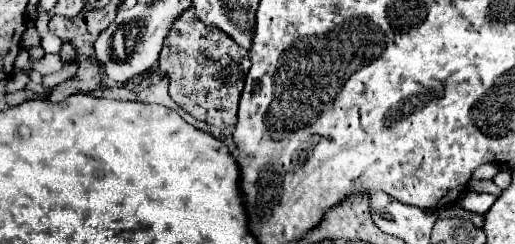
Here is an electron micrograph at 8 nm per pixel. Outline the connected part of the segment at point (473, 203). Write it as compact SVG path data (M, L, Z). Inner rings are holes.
M466 190L462 194L462 198L458 198L458 204L468 210L468 212L476 212L476 214L486 214L490 210L490 206L496 202L496 196L492 194L486 194L486 192L472 192L472 190Z

